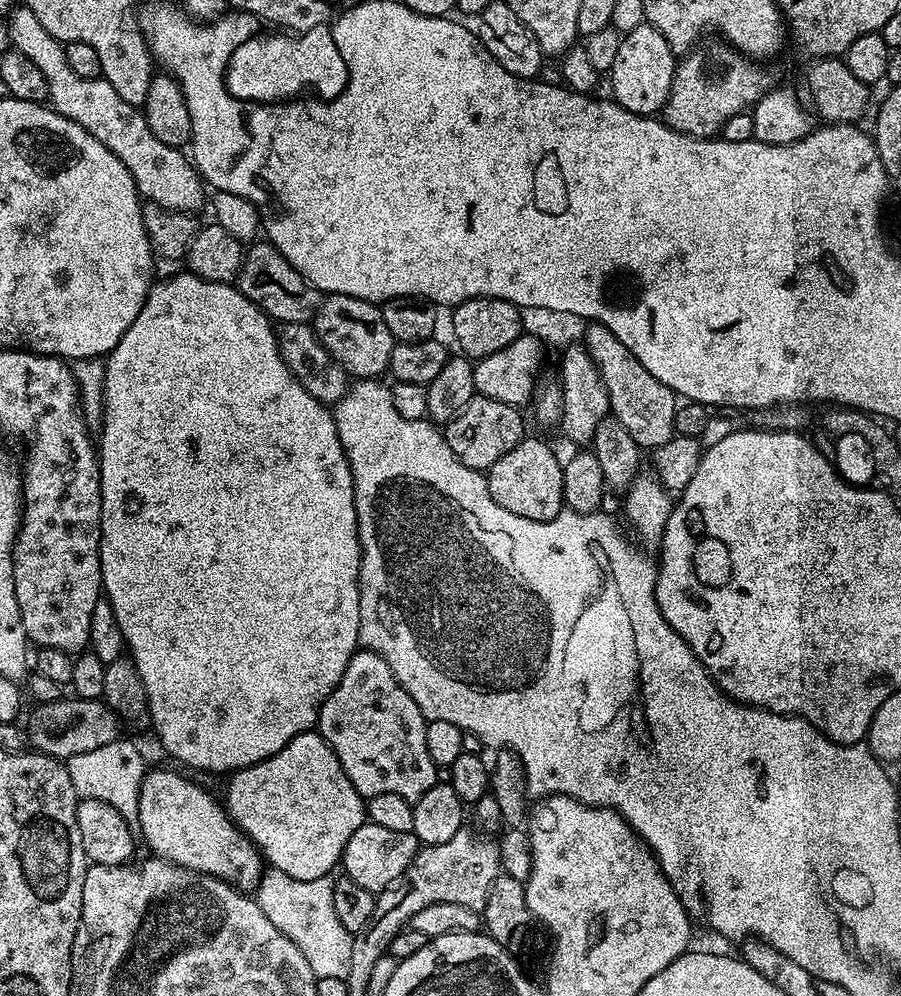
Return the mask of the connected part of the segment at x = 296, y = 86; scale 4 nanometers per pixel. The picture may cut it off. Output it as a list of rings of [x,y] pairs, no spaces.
[[[328,24],[316,27],[309,33],[293,36],[284,32],[273,32],[268,36],[257,34],[238,46],[227,62],[224,72],[224,84],[227,92],[239,100],[252,103],[277,103],[287,99],[295,99],[304,93],[313,94],[317,99],[333,100],[344,92],[348,85],[349,71],[346,70],[345,59],[334,43],[331,27]]]

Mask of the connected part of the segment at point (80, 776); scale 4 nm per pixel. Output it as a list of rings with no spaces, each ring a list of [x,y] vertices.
[[[121,738],[109,746],[98,747],[89,753],[72,755],[66,761],[71,782],[79,797],[90,800],[104,800],[114,806],[125,820],[134,822],[137,818],[138,794],[148,766],[137,746]]]

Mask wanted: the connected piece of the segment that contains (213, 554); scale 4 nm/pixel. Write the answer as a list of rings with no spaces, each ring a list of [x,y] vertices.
[[[181,270],[177,276],[169,280],[153,283],[148,291],[142,310],[138,310],[138,318],[126,330],[126,334],[118,342],[118,346],[108,353],[104,364],[104,406],[102,423],[98,432],[98,459],[100,461],[100,569],[102,570],[102,592],[114,606],[114,618],[118,618],[118,626],[122,626],[122,634],[130,658],[138,670],[144,683],[148,699],[148,720],[160,739],[160,744],[176,760],[189,764],[192,768],[201,768],[204,772],[225,772],[231,774],[241,768],[262,762],[282,746],[286,746],[298,734],[313,731],[317,727],[320,711],[329,694],[336,689],[342,674],[346,674],[346,666],[350,658],[357,652],[360,643],[360,535],[358,534],[358,514],[354,506],[354,478],[350,470],[348,455],[344,453],[342,442],[338,438],[338,426],[333,409],[316,400],[299,384],[280,353],[278,332],[273,321],[257,304],[250,302],[239,287],[222,282],[210,282],[187,270]]]

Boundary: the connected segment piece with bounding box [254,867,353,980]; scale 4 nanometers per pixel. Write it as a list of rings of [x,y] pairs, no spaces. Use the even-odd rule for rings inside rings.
[[[269,867],[260,877],[254,899],[262,914],[266,914],[266,918],[270,918],[270,922],[282,934],[286,934],[286,938],[290,938],[298,950],[302,950],[302,958],[310,962],[310,970],[317,978],[347,980],[353,933],[348,932],[346,926],[338,922],[338,914],[334,914],[334,879],[331,875],[299,880]]]

